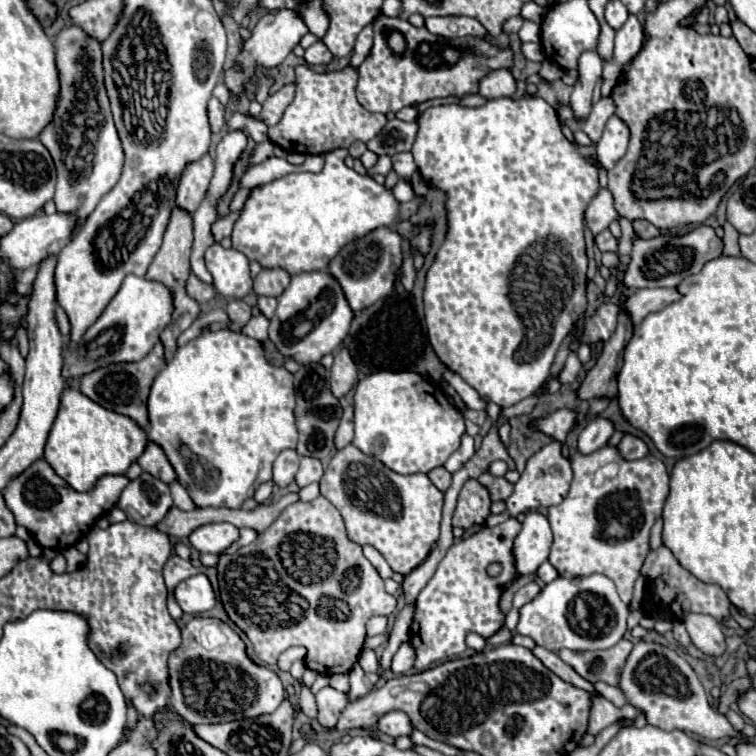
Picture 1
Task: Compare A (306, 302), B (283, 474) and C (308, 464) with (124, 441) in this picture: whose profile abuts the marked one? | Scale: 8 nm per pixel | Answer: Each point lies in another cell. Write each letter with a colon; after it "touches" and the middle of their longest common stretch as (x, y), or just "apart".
A: apart
B: apart
C: apart

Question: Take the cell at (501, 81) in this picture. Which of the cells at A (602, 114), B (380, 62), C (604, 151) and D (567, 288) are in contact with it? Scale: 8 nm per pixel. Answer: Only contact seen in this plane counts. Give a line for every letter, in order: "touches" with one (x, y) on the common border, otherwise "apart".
A: apart
B: touches (488, 73)
C: apart
D: touches (499, 97)

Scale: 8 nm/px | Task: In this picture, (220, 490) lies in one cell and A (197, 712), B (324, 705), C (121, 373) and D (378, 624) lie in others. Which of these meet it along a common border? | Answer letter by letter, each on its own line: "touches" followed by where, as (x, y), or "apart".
A: apart
B: apart
C: touches (148, 396)
D: apart

